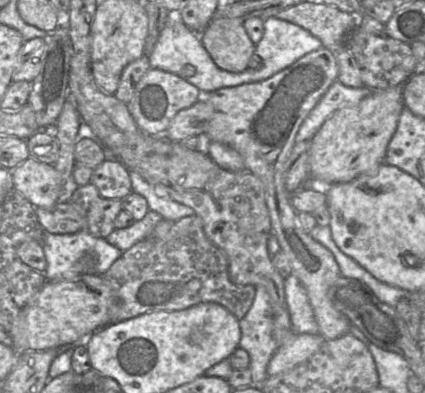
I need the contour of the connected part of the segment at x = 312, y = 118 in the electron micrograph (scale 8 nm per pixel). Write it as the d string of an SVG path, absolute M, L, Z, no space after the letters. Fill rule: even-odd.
M338 80L333 82L301 124L295 137L295 143L310 141L325 120L336 110L346 106L357 105L374 90L378 89L371 89L363 86L353 88L343 85Z

